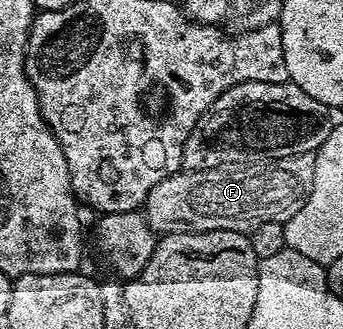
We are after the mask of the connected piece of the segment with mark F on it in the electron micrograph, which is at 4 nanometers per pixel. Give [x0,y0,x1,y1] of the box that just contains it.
[144,154,314,233]

